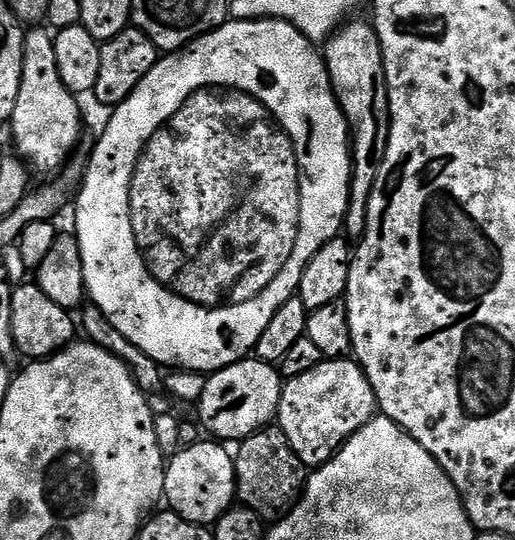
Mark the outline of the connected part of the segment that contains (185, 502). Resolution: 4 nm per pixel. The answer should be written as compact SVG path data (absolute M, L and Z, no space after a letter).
M202 441L182 447L168 460L165 469L164 498L168 506L189 523L216 524L237 499L237 464L228 446L217 441Z

